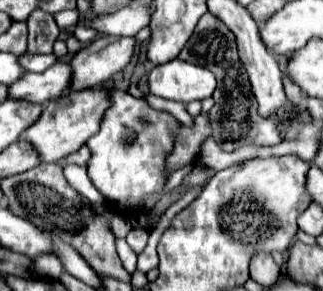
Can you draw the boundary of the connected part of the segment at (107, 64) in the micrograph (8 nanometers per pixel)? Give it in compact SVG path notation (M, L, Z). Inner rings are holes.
M103 35L91 41L71 59L71 67L75 67L75 89L103 85L129 65L133 51L135 37Z

